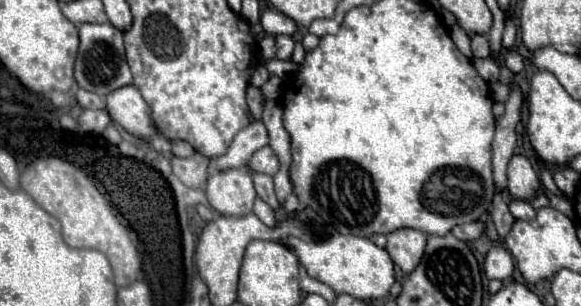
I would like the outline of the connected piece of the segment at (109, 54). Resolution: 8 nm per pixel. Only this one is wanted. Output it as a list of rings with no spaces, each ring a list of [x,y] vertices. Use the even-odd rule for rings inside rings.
[[[106,22],[106,24],[82,24],[78,32],[80,48],[74,62],[74,78],[80,88],[90,90],[100,98],[106,98],[110,92],[132,84],[132,72],[124,56],[124,42],[120,30],[114,30],[114,26]]]

